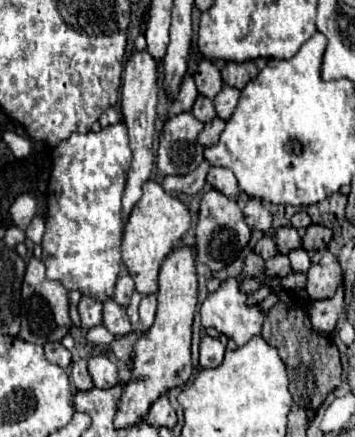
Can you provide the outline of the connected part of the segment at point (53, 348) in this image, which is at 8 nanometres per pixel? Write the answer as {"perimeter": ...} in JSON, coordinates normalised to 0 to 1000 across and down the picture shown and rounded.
{"perimeter":[[[132,785],[127,817],[132,817],[132,826],[144,826],[177,844],[189,844],[200,835],[200,803],[189,803],[172,785]]]}

